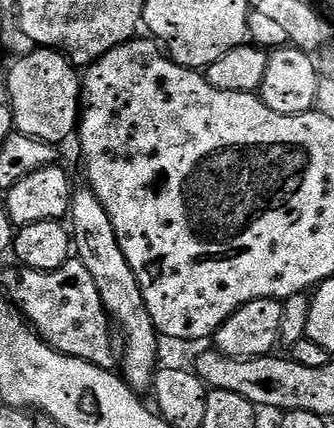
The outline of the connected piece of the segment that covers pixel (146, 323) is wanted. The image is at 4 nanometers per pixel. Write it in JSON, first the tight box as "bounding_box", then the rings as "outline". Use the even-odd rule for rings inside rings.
{"bounding_box":[69,188,161,395],"outline":[[[76,188],[71,194],[71,212],[69,228],[73,242],[74,256],[93,275],[93,283],[97,283],[97,295],[101,295],[101,303],[107,316],[111,318],[114,328],[123,332],[127,342],[121,345],[121,376],[136,393],[143,395],[151,388],[155,379],[159,361],[159,341],[161,334],[155,329],[153,319],[145,307],[145,295],[141,295],[141,283],[137,283],[137,275],[133,275],[133,267],[129,267],[129,259],[125,259],[125,251],[121,251],[121,243],[117,243],[117,231],[113,231],[113,223],[101,207],[101,199],[91,188]]]}

